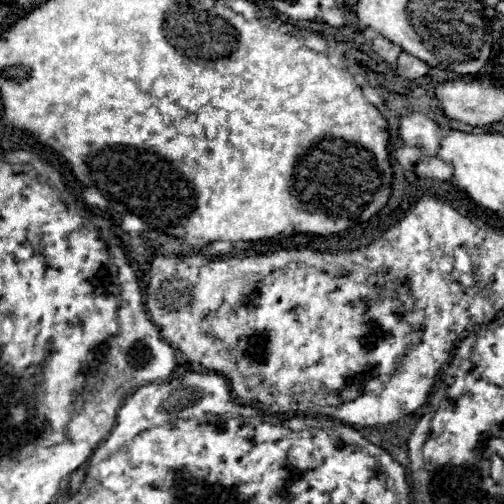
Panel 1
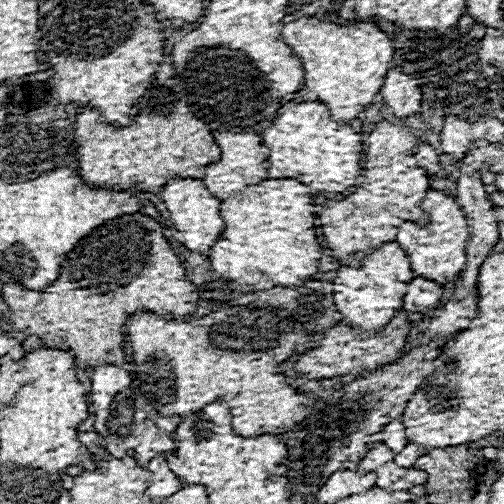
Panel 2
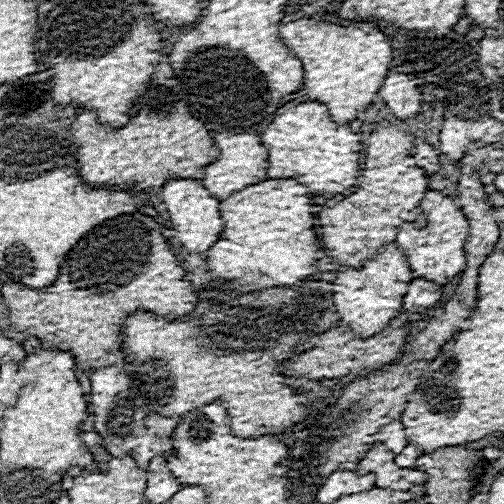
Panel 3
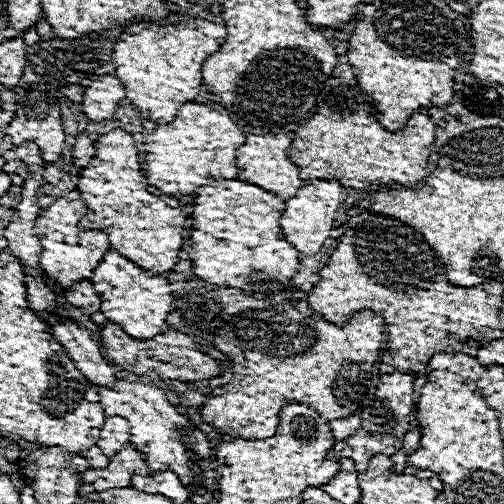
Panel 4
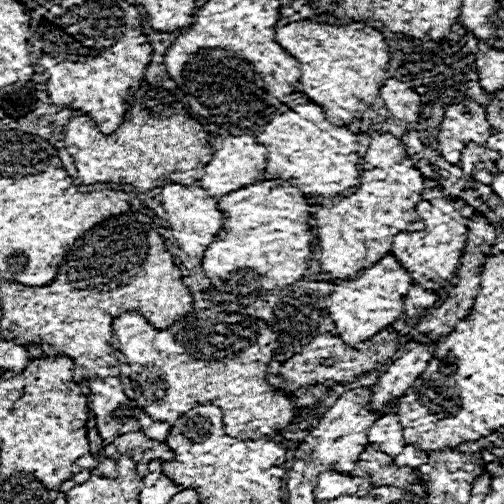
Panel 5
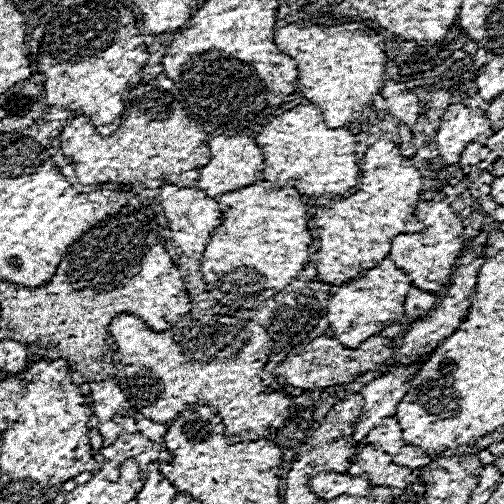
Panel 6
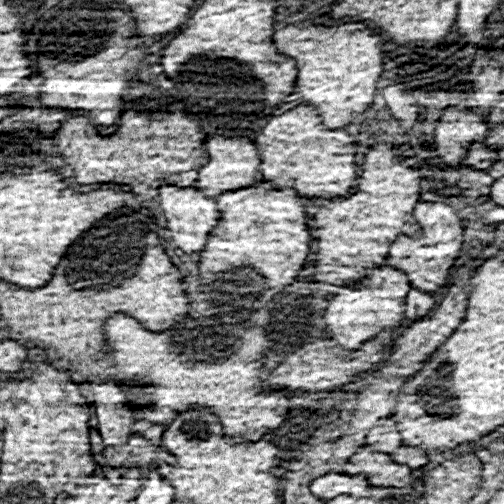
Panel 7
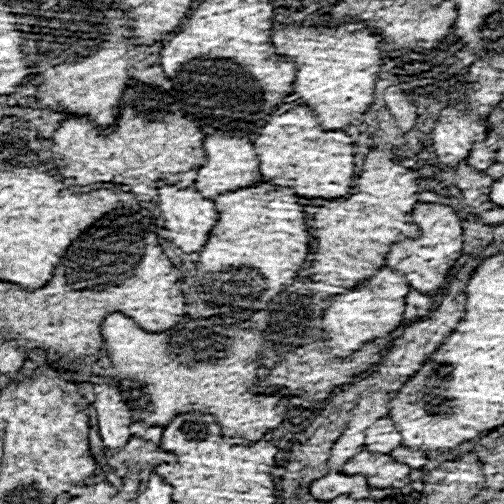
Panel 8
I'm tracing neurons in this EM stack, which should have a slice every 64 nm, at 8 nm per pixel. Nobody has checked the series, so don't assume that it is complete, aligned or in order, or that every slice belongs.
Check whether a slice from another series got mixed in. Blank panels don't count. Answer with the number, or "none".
1

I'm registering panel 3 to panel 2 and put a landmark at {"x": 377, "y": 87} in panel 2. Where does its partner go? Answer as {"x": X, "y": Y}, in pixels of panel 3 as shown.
{"x": 377, "y": 87}

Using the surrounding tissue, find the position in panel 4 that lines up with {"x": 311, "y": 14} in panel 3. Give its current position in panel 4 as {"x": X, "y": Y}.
{"x": 192, "y": 14}

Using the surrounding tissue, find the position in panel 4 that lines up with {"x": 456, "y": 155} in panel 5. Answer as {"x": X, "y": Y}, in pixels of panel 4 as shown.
{"x": 47, "y": 155}

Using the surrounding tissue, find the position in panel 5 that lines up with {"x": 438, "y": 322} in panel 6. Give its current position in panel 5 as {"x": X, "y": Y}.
{"x": 438, "y": 322}

